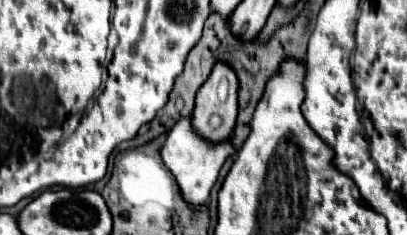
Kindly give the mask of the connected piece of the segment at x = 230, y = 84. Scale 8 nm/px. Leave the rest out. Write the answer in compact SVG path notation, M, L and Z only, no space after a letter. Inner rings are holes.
M219 60L219 62L213 66L207 82L199 88L197 100L195 100L195 110L193 110L193 114L191 114L193 126L195 126L195 130L197 130L201 136L205 136L207 140L219 142L219 140L225 140L225 138L231 134L231 130L233 130L233 126L235 126L235 120L237 120L237 92L239 92L239 78L237 78L235 70L233 70L229 64L225 64L225 62ZM213 116L219 116L221 124L213 126L213 124L211 124Z

